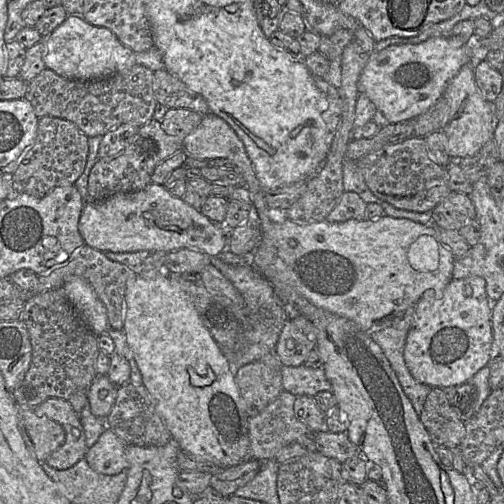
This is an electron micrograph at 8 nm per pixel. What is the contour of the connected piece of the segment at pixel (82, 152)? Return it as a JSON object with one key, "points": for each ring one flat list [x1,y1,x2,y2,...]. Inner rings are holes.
{"points":[[45,116,39,119,38,134,34,145,25,153,11,177,14,181,23,183,29,178,36,178,47,189,74,185,85,169,88,152,88,137,73,122]]}

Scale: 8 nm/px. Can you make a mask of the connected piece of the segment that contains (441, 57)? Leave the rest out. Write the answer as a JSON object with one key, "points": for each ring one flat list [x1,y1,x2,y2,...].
{"points":[[431,37,418,44,390,45,379,52,373,52,359,78,359,94,365,93,390,123,412,120,431,108,443,96,449,82,462,66,469,63,472,49,466,47,467,43,454,47,449,38]]}

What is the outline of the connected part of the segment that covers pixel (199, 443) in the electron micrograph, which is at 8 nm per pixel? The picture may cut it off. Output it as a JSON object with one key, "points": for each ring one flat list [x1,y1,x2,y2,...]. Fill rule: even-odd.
{"points":[[160,273,155,278,144,278,136,274,126,290,123,330,141,373,143,386,180,449,197,460,205,460,224,468,253,459,250,458,249,416,235,381,234,368,203,324,189,295,168,273],[190,367,203,377,207,376,210,368,215,380,205,387,193,386,188,373]]}

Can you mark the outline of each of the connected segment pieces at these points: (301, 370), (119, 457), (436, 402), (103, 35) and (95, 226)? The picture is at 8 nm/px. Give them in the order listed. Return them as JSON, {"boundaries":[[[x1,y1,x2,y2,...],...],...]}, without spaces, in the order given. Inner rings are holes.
{"boundaries":[[[304,364,297,367,282,366,280,374,283,389,295,396,314,397,321,391,332,390,322,367,309,368]],[[108,427,88,449,85,459,94,471,104,475,116,475,126,471,128,467,125,448,126,445]],[[432,387,420,419,435,445,453,448,459,446,465,436,466,423,450,405,444,388]],[[68,15,60,26,43,39,46,44,46,68,64,78,98,80,127,71,137,64,135,52,123,45,111,30,90,24,82,15]],[[150,183,129,193,116,193,101,200,85,203,79,223,85,245,100,252,199,250,215,257,229,246,233,228,222,227,204,216,200,210,174,197,163,185]]]}

